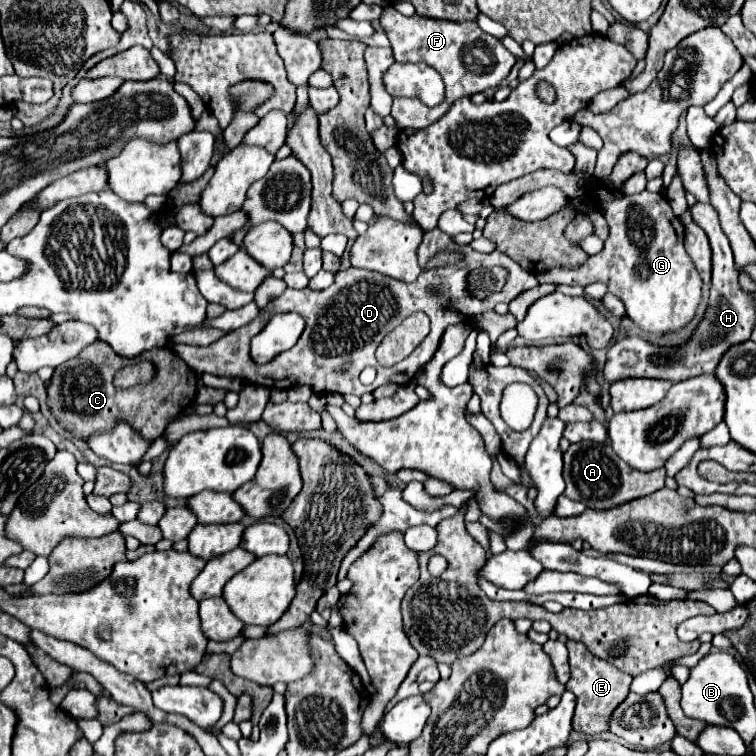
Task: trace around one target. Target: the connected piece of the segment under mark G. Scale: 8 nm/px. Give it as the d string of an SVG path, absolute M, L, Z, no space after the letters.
M596 188L594 194L606 194L604 200L604 218L610 226L610 240L604 242L602 252L596 256L590 256L580 268L562 268L556 266L552 270L546 270L544 274L538 274L538 282L554 282L554 284L568 284L568 286L588 286L592 282L604 282L608 290L618 296L626 306L626 316L630 316L640 328L648 332L672 332L680 330L684 324L688 324L696 312L696 306L700 302L700 286L702 280L692 266L690 256L684 250L684 226L682 222L672 214L672 208L668 200L662 194L654 192L640 192L634 196L626 196L622 192L612 192L604 188Z

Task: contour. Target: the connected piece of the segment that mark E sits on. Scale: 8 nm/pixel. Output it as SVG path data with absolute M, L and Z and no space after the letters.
M568 640L566 648L570 652L570 668L572 676L566 684L566 688L576 696L576 710L572 718L572 728L584 734L602 734L608 730L608 718L612 710L628 696L628 688L632 678L624 672L620 672L616 666L610 666L608 662L596 658L594 654L588 654L586 646L582 646L576 640Z

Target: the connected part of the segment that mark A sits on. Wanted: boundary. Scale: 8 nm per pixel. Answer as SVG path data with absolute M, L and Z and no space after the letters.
M578 442L570 444L570 448L564 452L564 482L566 482L566 496L572 500L582 500L590 508L612 508L618 504L624 504L628 500L648 496L660 488L664 488L666 470L658 468L652 472L640 472L632 470L622 458L614 454L614 450L608 444L596 444L596 442Z

